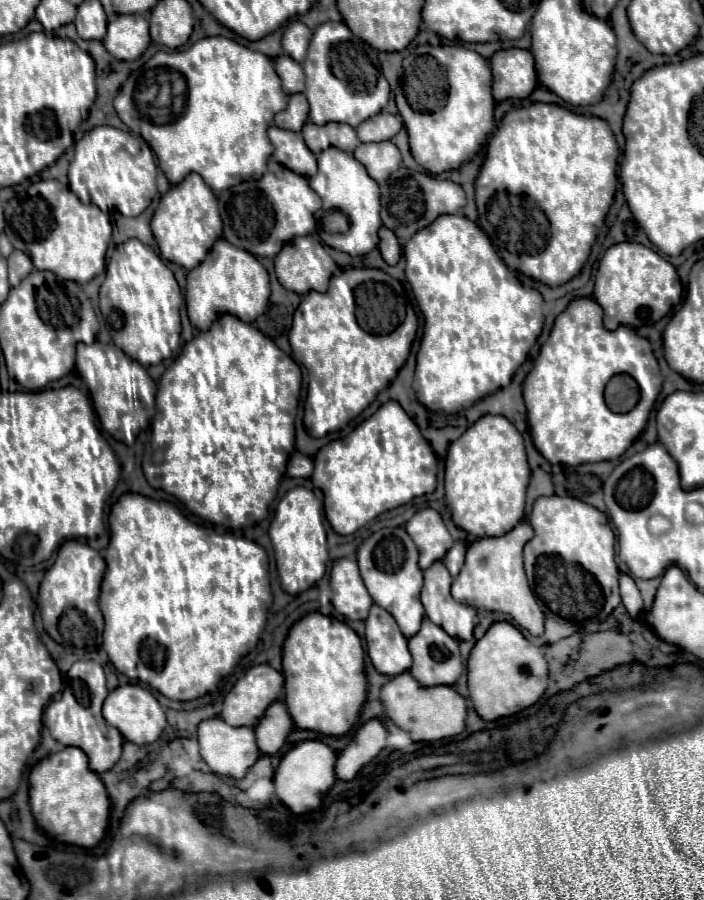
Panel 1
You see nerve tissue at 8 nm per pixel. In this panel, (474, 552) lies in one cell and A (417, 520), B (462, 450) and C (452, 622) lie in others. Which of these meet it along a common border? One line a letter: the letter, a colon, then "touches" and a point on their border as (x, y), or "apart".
A: apart
B: touches (500, 535)
C: touches (458, 600)

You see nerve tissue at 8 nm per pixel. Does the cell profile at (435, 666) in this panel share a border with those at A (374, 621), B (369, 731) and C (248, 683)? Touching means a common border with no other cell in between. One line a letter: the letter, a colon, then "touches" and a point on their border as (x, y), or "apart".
A: touches (410, 654)
B: apart
C: apart

